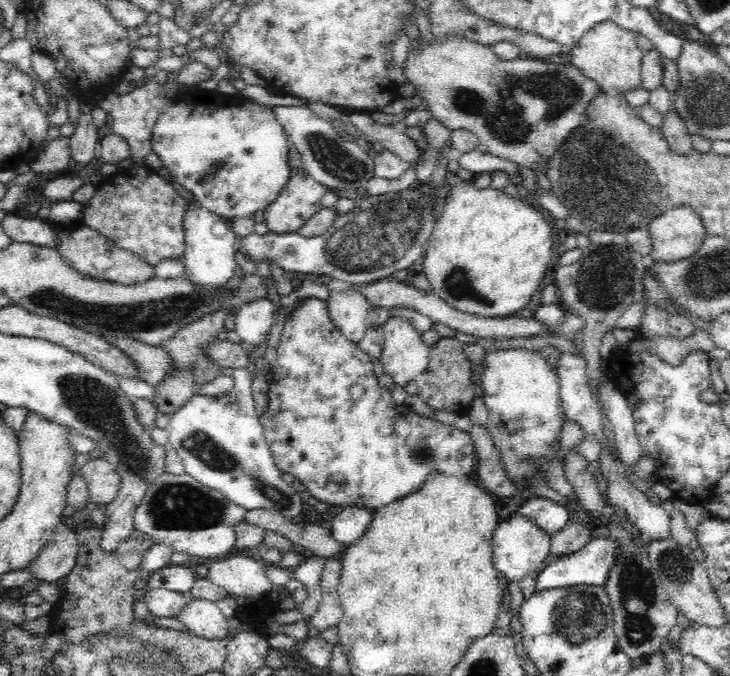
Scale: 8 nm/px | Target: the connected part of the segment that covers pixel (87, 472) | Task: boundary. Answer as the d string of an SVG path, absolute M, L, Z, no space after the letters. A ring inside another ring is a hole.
M102 457L89 459L81 467L81 473L87 484L89 502L110 504L121 489L121 478L114 465Z

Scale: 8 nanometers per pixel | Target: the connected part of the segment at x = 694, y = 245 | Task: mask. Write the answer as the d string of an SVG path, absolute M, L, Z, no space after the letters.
M676 205L646 227L653 247L648 260L670 263L693 256L707 238L700 215L688 205Z

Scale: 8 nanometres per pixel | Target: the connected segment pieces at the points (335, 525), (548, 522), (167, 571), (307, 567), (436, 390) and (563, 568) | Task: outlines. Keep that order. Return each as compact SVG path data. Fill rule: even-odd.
M348 506L334 516L332 520L332 536L344 545L355 543L369 528L370 522L374 520L374 509L360 508L359 506Z
M532 496L517 510L518 513L532 520L540 529L550 535L556 534L573 521L570 510L552 500Z
M170 564L168 567L154 571L148 577L147 587L165 588L179 593L188 593L197 579L192 566L187 564Z
M313 555L293 569L293 578L299 580L307 591L305 601L298 605L301 617L305 620L310 620L314 616L314 612L318 610L321 600L320 578L325 562L324 557Z
M441 336L438 342L429 347L430 358L426 371L414 380L420 398L434 411L445 410L450 414L466 415L471 402L479 395L478 389L473 385L470 360L462 346L463 343L456 336Z
M614 536L590 539L578 552L571 552L553 563L546 564L536 576L535 592L580 585L602 586L614 566L616 553L617 542Z

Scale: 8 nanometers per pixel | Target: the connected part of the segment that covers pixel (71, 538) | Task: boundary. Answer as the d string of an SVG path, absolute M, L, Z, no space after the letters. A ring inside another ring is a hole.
M62 521L40 554L29 564L34 578L45 582L58 581L75 567L80 539Z

